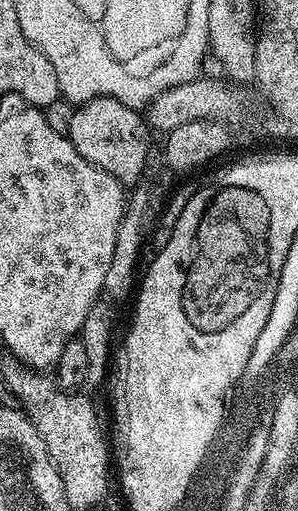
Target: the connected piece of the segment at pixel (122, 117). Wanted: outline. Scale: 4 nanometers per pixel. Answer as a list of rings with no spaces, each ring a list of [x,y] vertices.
[[[98,97],[81,103],[68,119],[68,139],[98,169],[110,173],[119,183],[136,185],[141,182],[140,174],[148,163],[148,135],[150,128],[145,116],[137,108],[127,107],[114,97]]]

